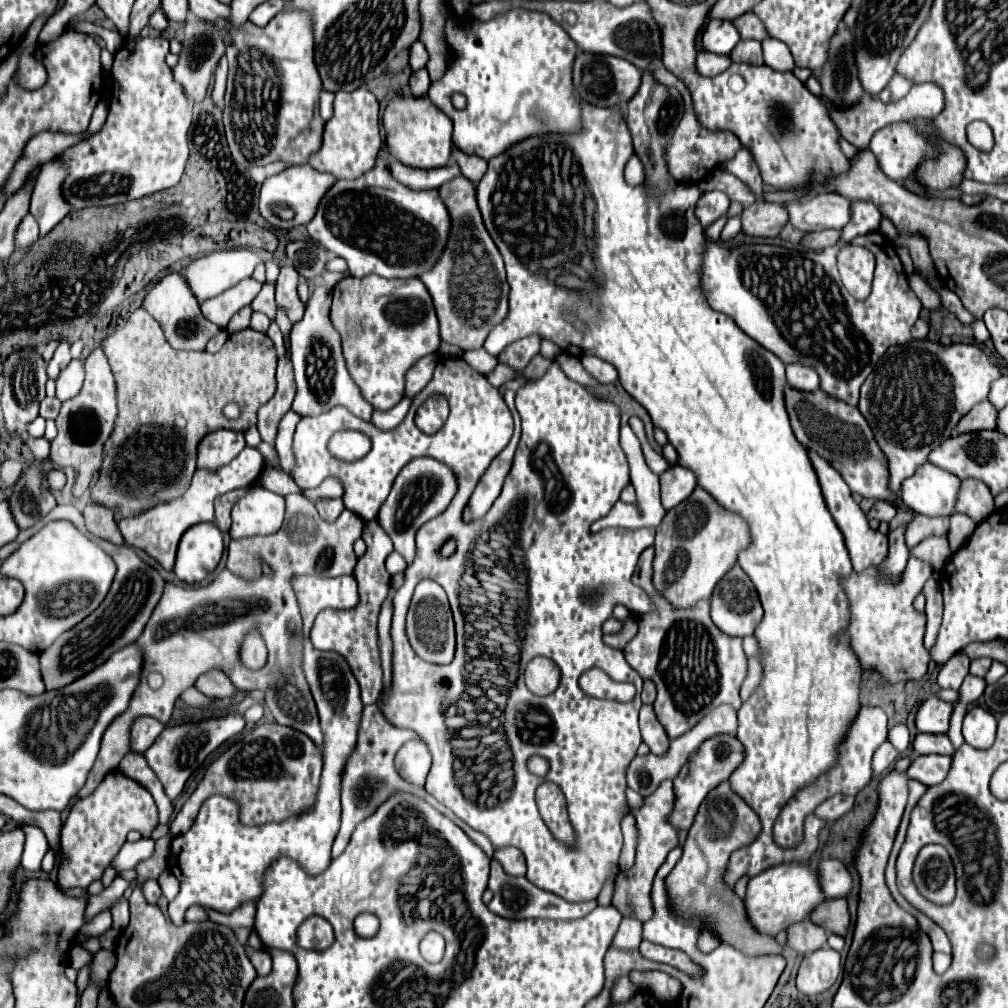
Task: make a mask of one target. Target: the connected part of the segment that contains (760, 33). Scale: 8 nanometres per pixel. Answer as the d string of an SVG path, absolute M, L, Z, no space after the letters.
M747 12L739 18L735 18L733 26L737 28L741 40L751 40L753 38L753 40L761 42L761 40L767 38L767 30L763 28L763 22L757 16L753 16L753 12Z

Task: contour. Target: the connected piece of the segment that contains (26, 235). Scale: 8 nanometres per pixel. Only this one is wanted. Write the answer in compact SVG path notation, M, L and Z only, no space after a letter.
M27 214L27 216L21 220L19 228L17 228L15 246L17 246L17 248L29 248L37 238L39 238L39 224L37 224L35 216Z

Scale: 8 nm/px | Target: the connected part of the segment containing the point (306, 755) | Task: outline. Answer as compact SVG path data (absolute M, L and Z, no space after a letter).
M261 724L253 728L247 736L235 742L225 754L221 754L205 772L203 780L183 804L181 812L177 812L171 822L173 836L185 834L197 818L201 804L215 794L239 802L239 818L243 824L267 824L267 822L283 822L291 816L305 814L313 808L319 792L321 778L321 750L315 742L295 730L281 724Z

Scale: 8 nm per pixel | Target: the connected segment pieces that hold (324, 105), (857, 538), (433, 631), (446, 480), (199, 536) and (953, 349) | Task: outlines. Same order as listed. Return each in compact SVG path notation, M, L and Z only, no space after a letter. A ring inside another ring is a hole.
M327 90L321 92L319 112L321 112L321 118L323 118L323 120L329 120L329 118L333 116L333 98L335 98L333 92L327 92Z
M807 450L809 454L809 460L817 472L817 478L819 478L819 484L821 484L821 490L823 490L823 498L825 498L825 504L833 516L833 520L837 522L843 538L845 538L845 544L847 544L847 550L849 550L849 556L851 556L851 562L853 562L853 568L857 572L869 568L869 566L879 566L885 558L887 558L887 536L883 536L881 532L875 532L871 530L869 522L867 522L867 516L863 514L863 510L859 508L859 504L853 500L851 496L851 490L847 488L845 480L841 478L841 474L823 458L819 456L817 452L813 450Z
M421 580L415 588L409 614L407 614L407 634L413 650L433 664L449 664L455 656L455 626L445 590L433 580Z
M418 457L418 458L413 459L400 471L400 473L396 477L396 479L393 483L393 486L391 488L391 491L389 493L389 498L387 498L387 500L385 500L385 504L383 504L383 506L381 506L381 510L379 510L379 516L377 516L377 520L379 520L379 524L381 524L381 526L383 526L383 530L385 530L385 532L387 532L387 534L389 534L389 536L391 536L391 540L393 540L393 544L395 544L395 550L397 550L397 552L399 552L399 554L401 554L403 556L403 558L405 559L405 562L407 562L408 565L411 564L413 562L413 558L415 558L415 535L416 535L416 532L424 523L433 519L433 516L439 516L439 514L441 514L441 512L443 512L443 510L445 510L445 508L447 508L447 506L449 506L449 502L451 502L451 498L453 498L453 496L455 496L455 490L457 490L457 480L455 480L455 474L453 474L453 472L451 472L451 468L449 468L449 466L445 466L445 464L443 464L443 462L439 462L439 460L435 460L435 458L431 458L431 457ZM415 484L423 484L423 494L419 494L419 492L415 492ZM413 494L419 494L419 496L423 496L423 506L421 509L422 511L412 521L411 525L407 528L407 504L413 504Z
M197 524L189 528L177 548L175 574L187 584L201 582L215 570L223 554L223 536L215 524Z
M911 340L903 346L891 346L883 358L877 362L871 376L865 380L861 388L859 410L869 422L873 436L879 448L885 452L889 460L889 490L899 496L901 482L909 478L919 464L927 462L931 450L935 450L943 440L953 434L957 422L981 400L987 398L989 386L993 380L1001 376L999 368L977 348L971 344L951 344L941 346L931 340Z

